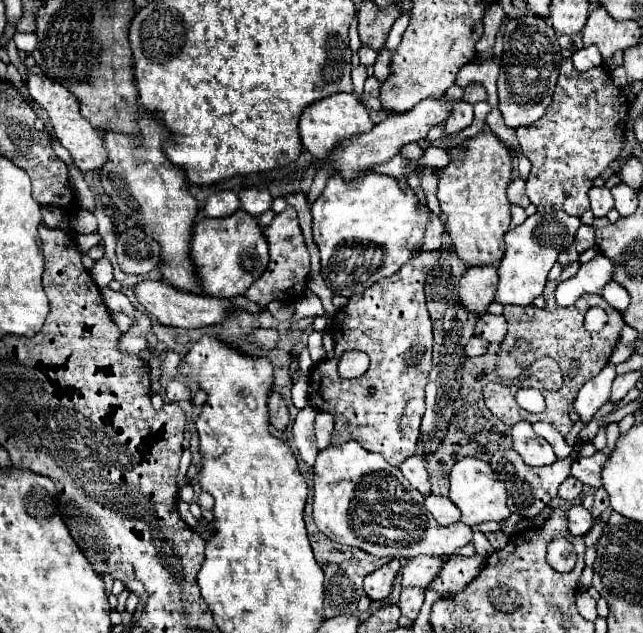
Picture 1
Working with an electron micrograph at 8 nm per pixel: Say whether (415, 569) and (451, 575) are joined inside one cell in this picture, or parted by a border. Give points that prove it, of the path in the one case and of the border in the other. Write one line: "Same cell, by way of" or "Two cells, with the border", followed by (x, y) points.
Two cells, with the border (426, 590), (426, 588), (430, 586), (430, 584), (434, 582), (434, 580), (437, 579), (437, 577), (441, 574), (441, 571), (444, 567), (445, 559)

